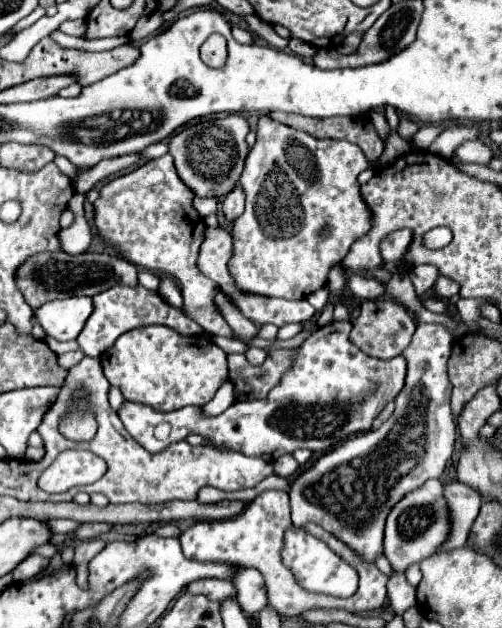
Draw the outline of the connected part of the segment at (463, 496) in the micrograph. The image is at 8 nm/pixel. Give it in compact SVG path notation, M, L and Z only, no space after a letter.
M461 482L447 484L445 498L449 504L449 514L451 514L451 536L443 544L441 550L453 550L467 542L467 534L479 514L483 500L481 496L477 496L477 490L467 488Z

